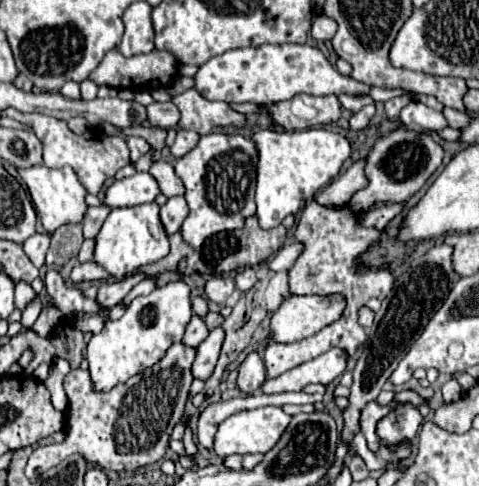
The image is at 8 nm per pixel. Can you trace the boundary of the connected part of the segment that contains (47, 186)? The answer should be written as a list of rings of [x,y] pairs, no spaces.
[[[32,166],[26,170],[20,170],[20,176],[28,186],[34,208],[36,208],[38,218],[40,218],[42,226],[46,228],[46,232],[52,234],[54,230],[58,230],[58,226],[64,226],[66,222],[82,222],[84,220],[84,214],[88,210],[88,204],[86,204],[88,192],[80,184],[76,172],[70,166],[64,166],[60,170],[46,168],[46,166]]]

